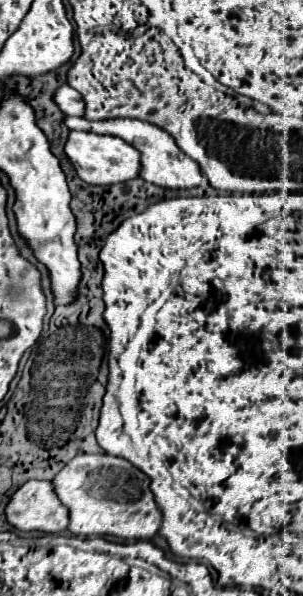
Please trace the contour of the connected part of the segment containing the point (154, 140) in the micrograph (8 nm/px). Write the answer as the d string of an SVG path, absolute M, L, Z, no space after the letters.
M65 117L63 123L69 129L77 129L77 131L93 131L99 135L115 135L115 137L121 137L123 141L127 141L129 145L133 145L141 153L139 177L145 179L147 183L153 183L157 187L167 187L167 189L191 189L191 187L199 187L199 185L207 183L201 175L199 165L193 159L187 159L187 155L183 155L183 151L179 151L179 147L171 139L171 135L163 133L163 129L159 129L147 121L141 121L141 119L89 121L85 117Z

